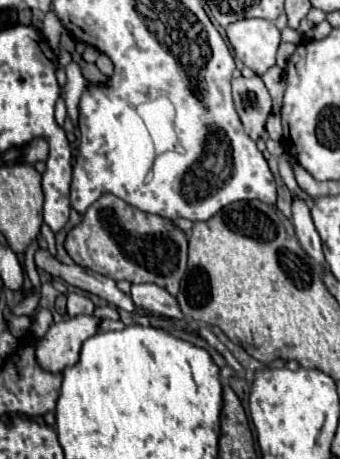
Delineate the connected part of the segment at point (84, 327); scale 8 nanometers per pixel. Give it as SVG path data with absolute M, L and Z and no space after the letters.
M77 315L49 327L47 335L37 343L37 361L53 373L61 373L67 365L77 363L85 339L99 331L101 319L93 315Z

